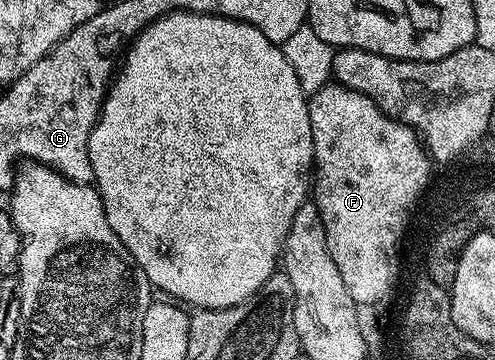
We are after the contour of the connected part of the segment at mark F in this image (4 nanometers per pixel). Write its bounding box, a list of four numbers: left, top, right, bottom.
[308,84,433,301]

